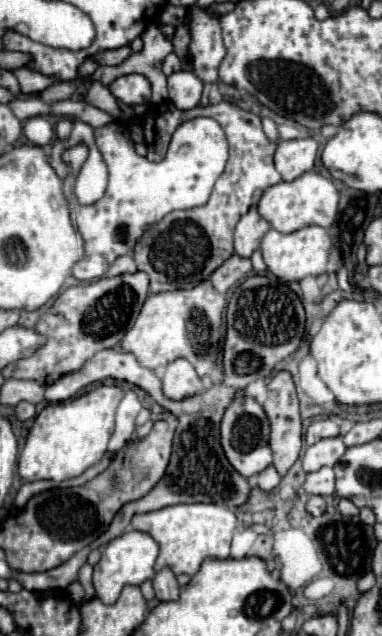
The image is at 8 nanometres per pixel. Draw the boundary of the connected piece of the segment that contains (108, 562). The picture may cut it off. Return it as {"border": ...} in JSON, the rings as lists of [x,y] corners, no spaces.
{"border":[[[120,535],[106,545],[100,561],[94,565],[94,589],[102,603],[116,603],[124,585],[142,585],[154,577],[154,561],[158,557],[158,543],[150,535]]]}

